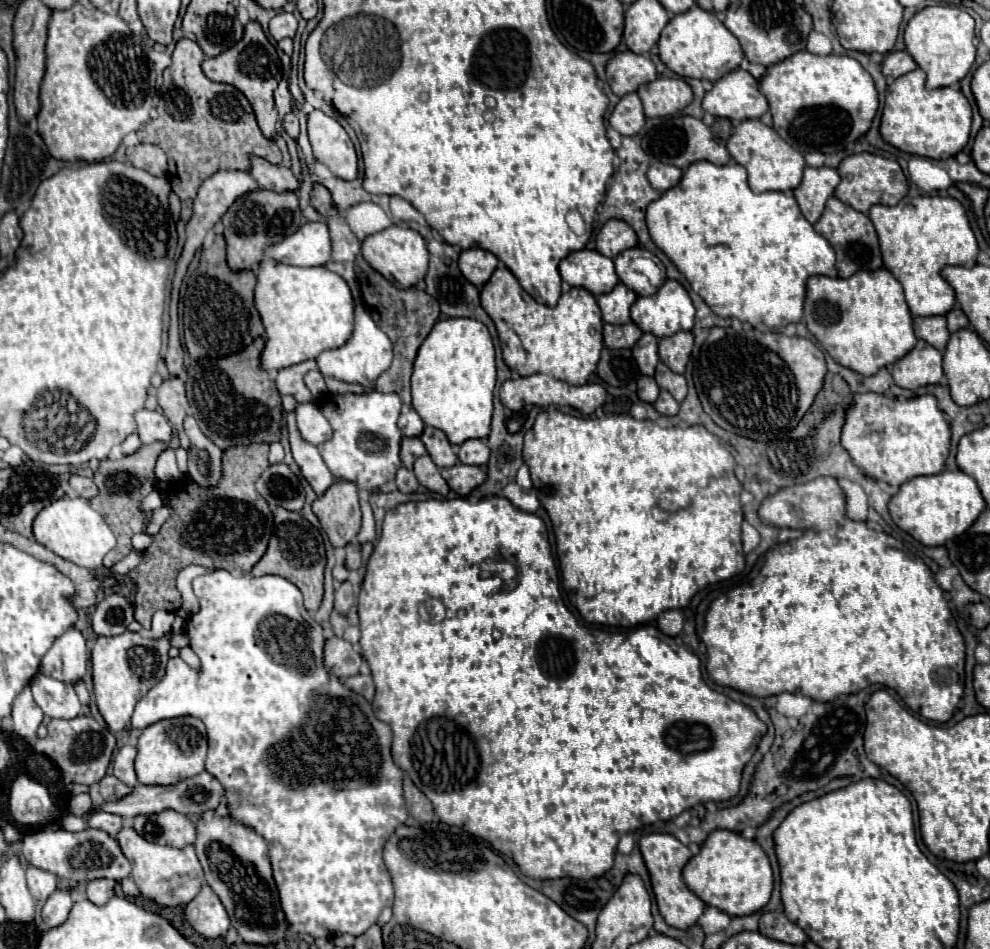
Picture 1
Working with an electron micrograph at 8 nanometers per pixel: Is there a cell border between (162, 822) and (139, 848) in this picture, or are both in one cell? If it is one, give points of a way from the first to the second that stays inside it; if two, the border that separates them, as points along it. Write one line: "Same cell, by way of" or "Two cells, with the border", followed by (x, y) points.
Two cells, with the border (129, 823), (148, 842), (177, 849), (194, 845)

